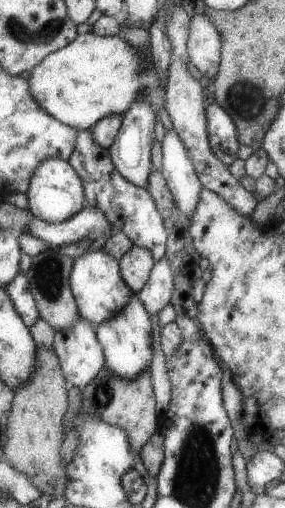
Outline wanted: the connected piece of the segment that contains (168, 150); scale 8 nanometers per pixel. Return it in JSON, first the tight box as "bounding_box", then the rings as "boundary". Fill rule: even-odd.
{"bounding_box":[159,129,202,218],"boundary":[[[172,129],[170,132],[165,132],[160,146],[161,169],[159,171],[173,196],[174,208],[190,218],[197,205],[202,186],[187,157],[182,141]]]}

